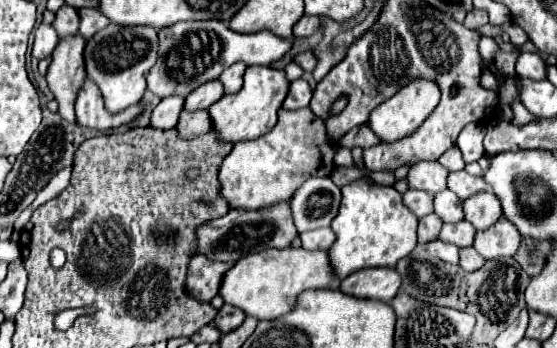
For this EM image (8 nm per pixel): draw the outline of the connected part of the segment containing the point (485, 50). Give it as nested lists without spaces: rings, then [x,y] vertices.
[[[482,37],[482,39],[480,39],[480,45],[478,45],[478,49],[480,49],[480,55],[482,55],[482,59],[486,59],[488,63],[492,63],[492,61],[494,61],[494,57],[496,57],[496,53],[500,51],[498,43],[496,43],[492,37]]]

